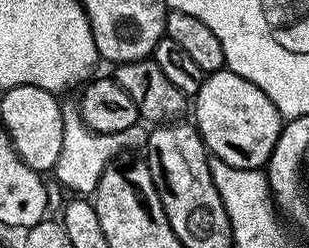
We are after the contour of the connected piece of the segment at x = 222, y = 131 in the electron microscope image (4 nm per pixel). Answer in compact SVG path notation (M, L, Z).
M225 67L209 74L198 87L198 98L192 101L192 113L194 109L193 120L207 150L219 162L232 167L262 169L269 162L284 124L284 118L272 99L268 99L256 83Z

